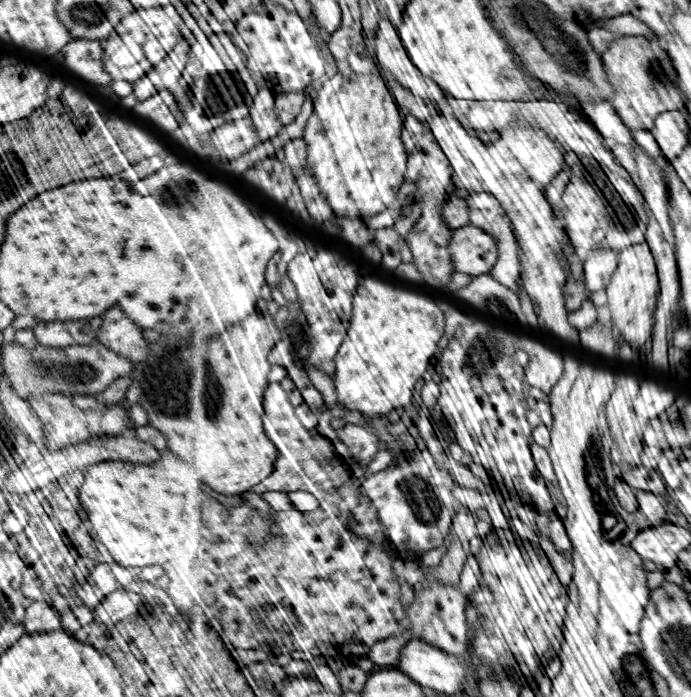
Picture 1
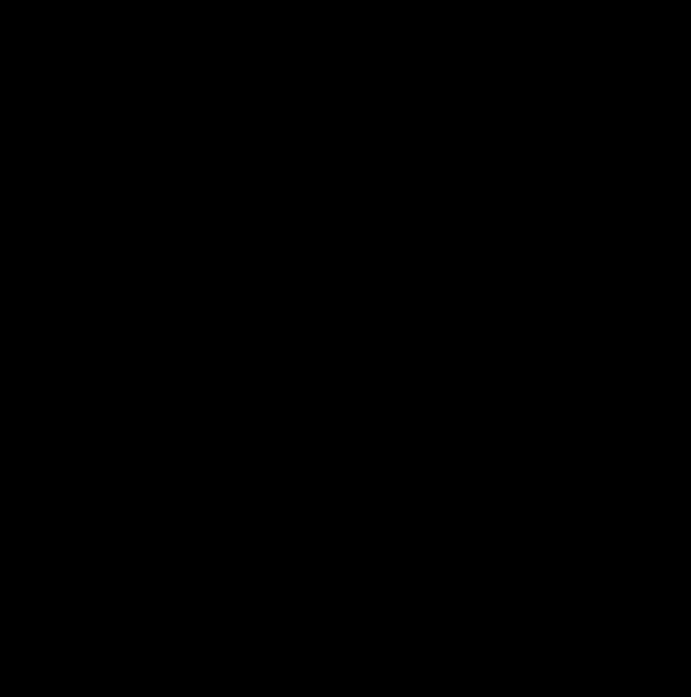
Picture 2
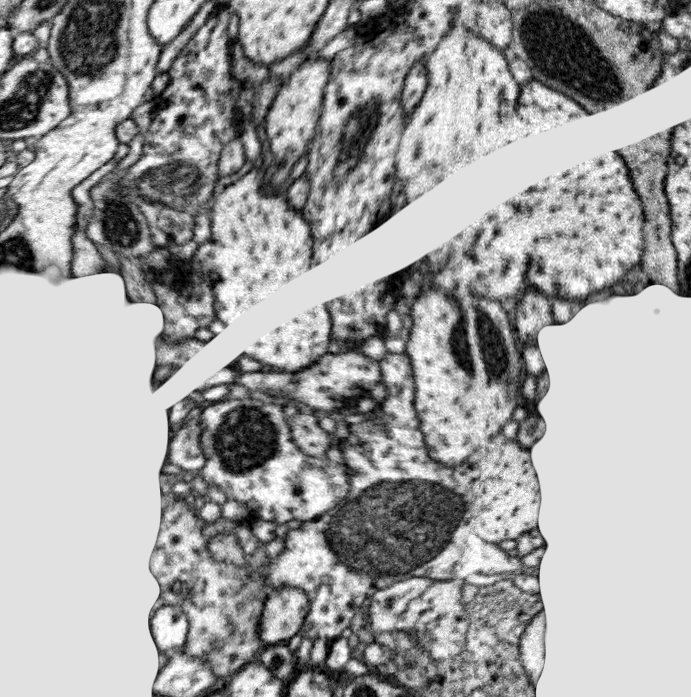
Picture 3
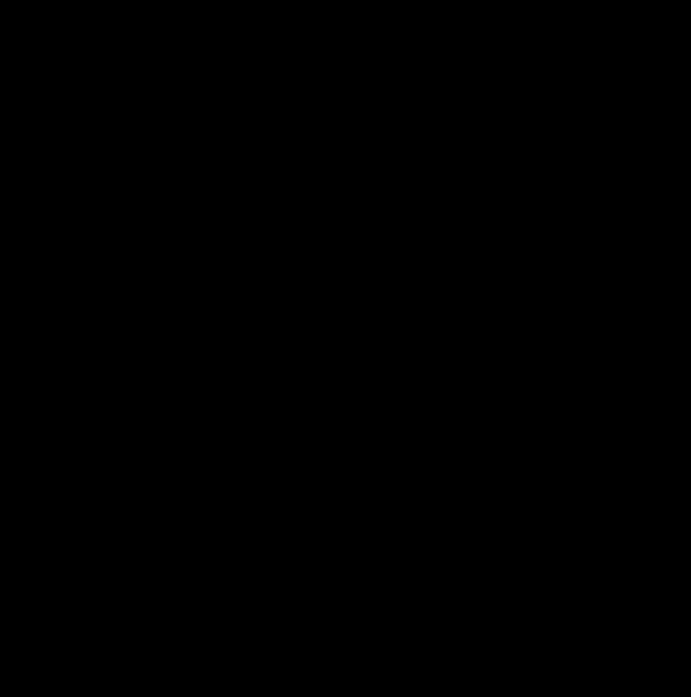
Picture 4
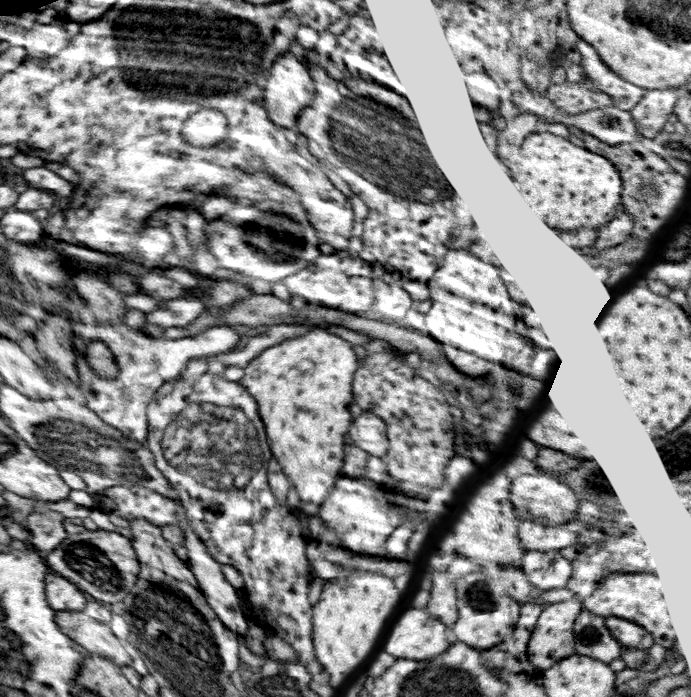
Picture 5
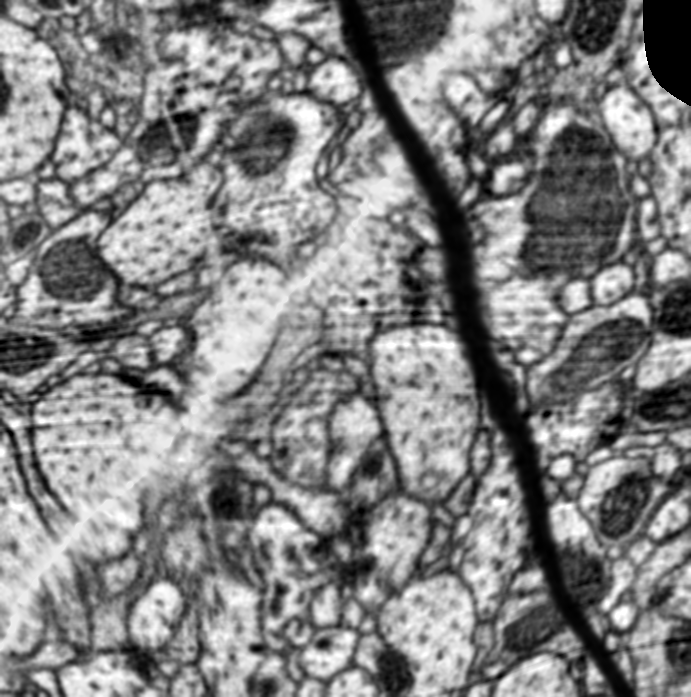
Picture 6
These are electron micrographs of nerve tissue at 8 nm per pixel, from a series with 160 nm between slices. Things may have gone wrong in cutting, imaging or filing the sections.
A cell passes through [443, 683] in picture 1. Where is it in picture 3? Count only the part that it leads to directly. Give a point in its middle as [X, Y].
[283, 615]

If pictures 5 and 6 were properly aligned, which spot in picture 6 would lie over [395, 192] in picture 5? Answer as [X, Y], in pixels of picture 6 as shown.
[279, 177]

